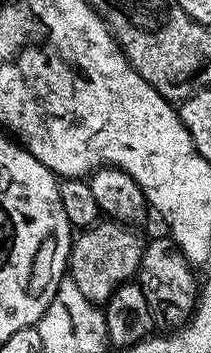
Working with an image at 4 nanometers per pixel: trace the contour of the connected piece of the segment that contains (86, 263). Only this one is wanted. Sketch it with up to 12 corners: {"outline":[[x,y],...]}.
{"outline":[[101,219],[73,239],[67,275],[100,306],[140,269],[145,241]]}

